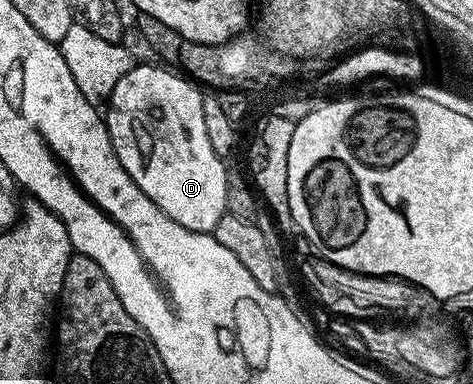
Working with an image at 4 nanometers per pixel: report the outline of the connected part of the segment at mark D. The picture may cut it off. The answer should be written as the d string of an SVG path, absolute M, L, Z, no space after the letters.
M134 65L130 71L123 77L119 78L119 83L115 85L115 89L109 95L107 107L109 112L104 112L103 118L105 125L109 129L111 137L111 145L115 149L115 153L119 157L119 161L123 165L123 169L127 169L127 173L131 177L131 181L135 181L135 185L139 185L139 189L143 189L143 193L147 193L147 197L151 197L151 201L155 201L155 205L159 205L159 209L163 213L167 213L167 217L171 217L171 221L179 221L179 225L183 225L192 231L203 231L211 233L215 229L215 225L226 215L225 202L227 201L227 167L224 167L222 156L215 153L215 149L211 149L211 141L207 137L207 129L203 122L203 91L196 82L190 81L184 74L176 75L165 65Z

